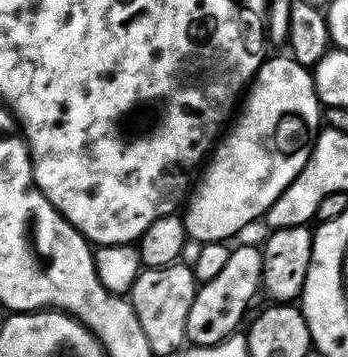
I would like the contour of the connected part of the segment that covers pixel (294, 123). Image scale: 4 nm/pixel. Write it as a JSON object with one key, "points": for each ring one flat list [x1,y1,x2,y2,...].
{"points":[[276,54,273,60,272,57,265,59,234,123,217,143,187,201,184,221,189,239,203,245,230,241,230,238,258,218,267,217,274,202,278,202,281,194,295,182,298,174,302,174,302,170,310,162,312,152,316,148,316,137,322,131,320,95,316,93,313,73,300,65,291,55,280,55,284,54]]}

